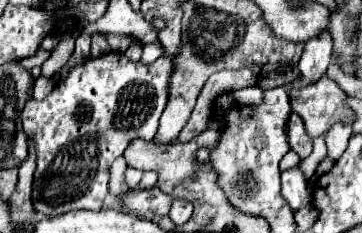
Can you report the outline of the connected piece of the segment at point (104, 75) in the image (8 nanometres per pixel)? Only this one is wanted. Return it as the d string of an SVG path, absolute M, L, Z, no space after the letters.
M110 52L74 66L66 79L58 83L58 87L46 99L32 99L22 110L23 129L28 139L36 143L38 153L32 201L34 209L38 213L44 213L46 217L56 217L76 209L100 211L104 197L108 195L108 169L112 161L124 153L128 139L154 139L158 131L158 121L170 95L170 75L174 71L172 57L162 55L150 65L144 65L142 61L133 62L126 57L126 65L119 65L118 56L117 53Z

